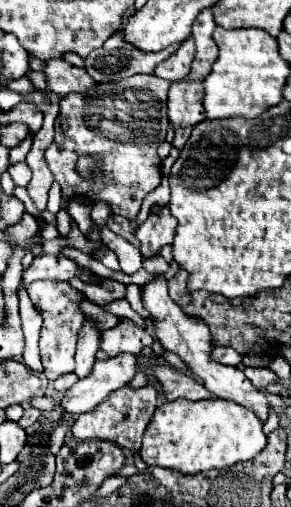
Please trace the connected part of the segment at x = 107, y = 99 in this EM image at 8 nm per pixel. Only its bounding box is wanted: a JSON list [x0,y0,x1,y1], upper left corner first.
[45,74,171,220]

